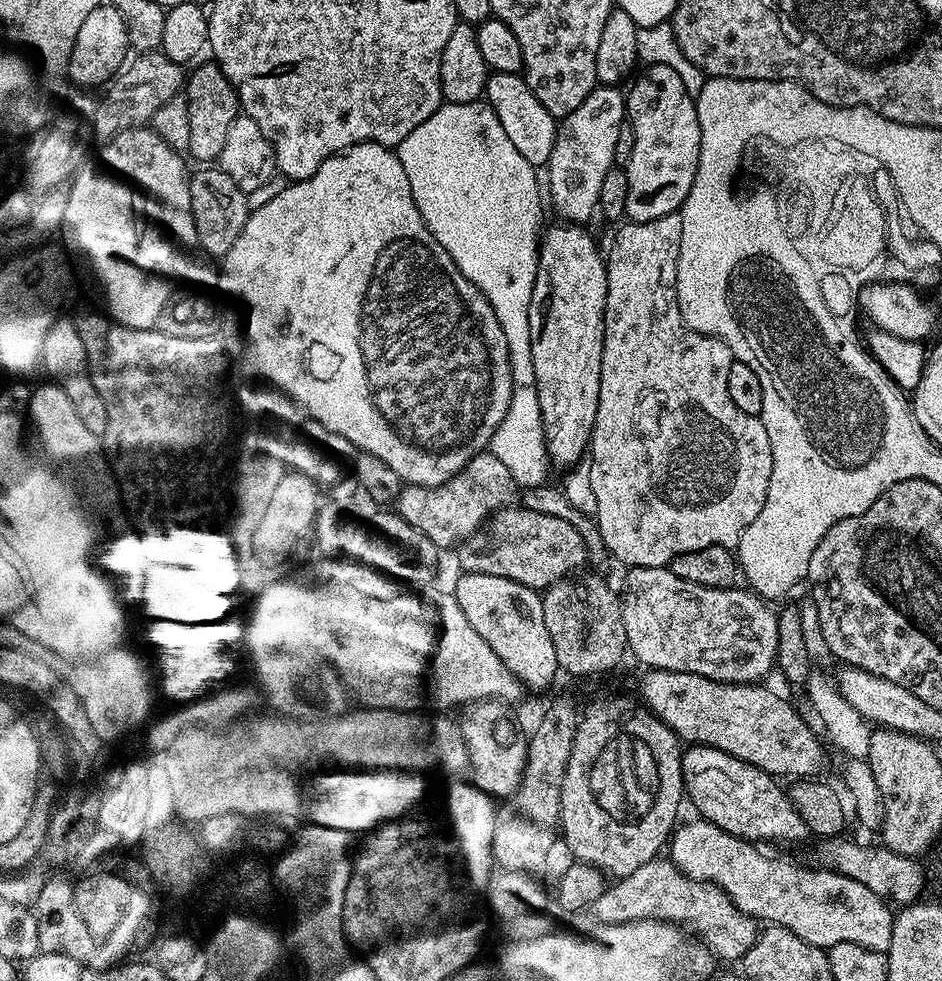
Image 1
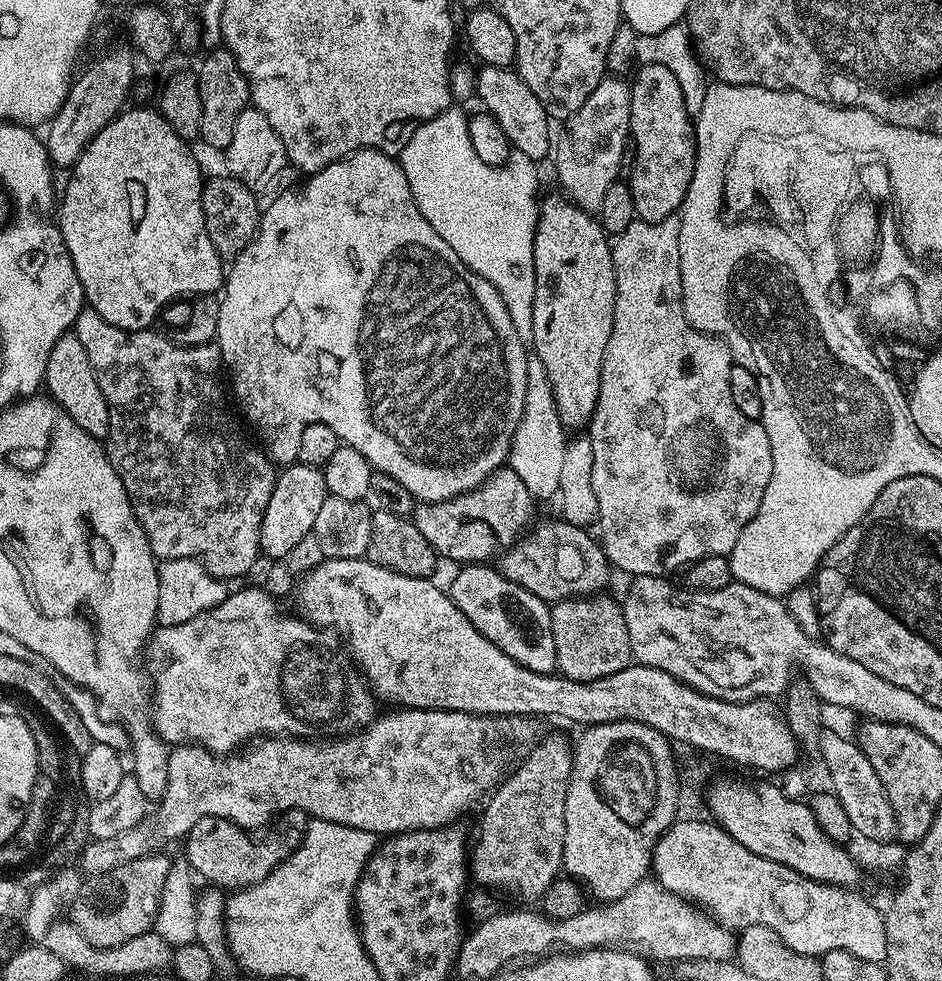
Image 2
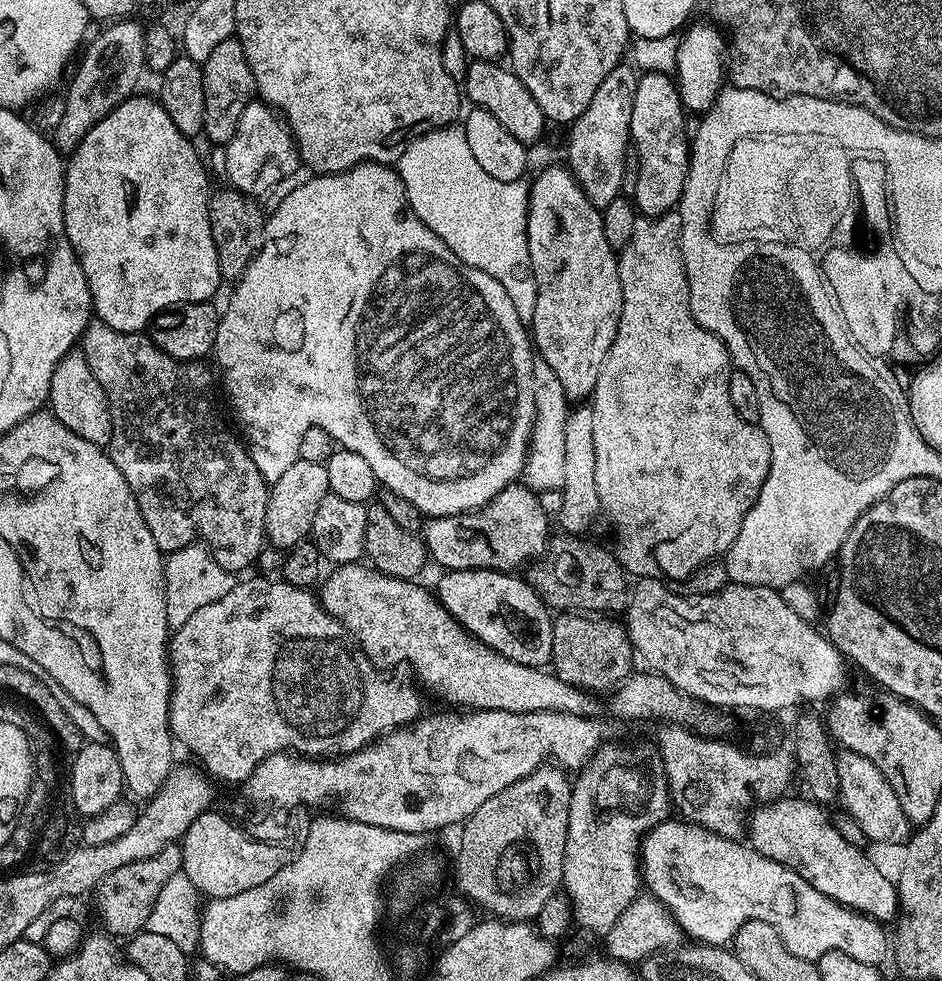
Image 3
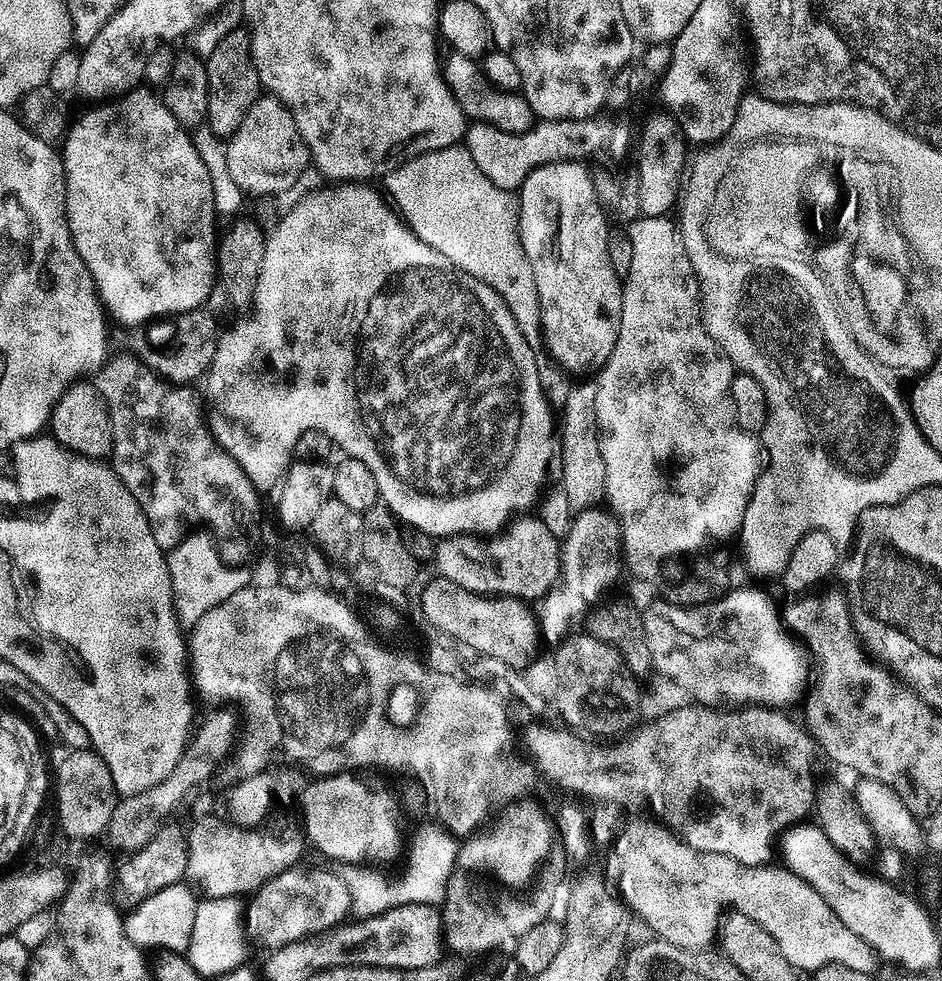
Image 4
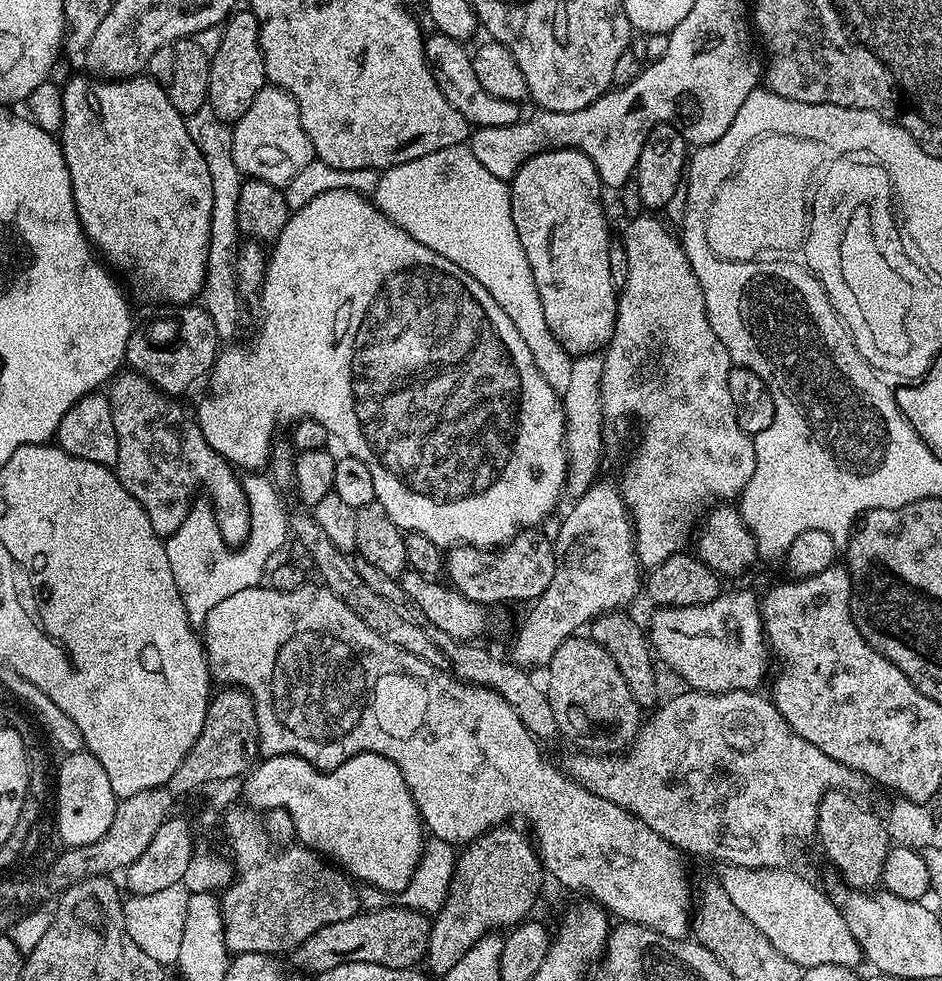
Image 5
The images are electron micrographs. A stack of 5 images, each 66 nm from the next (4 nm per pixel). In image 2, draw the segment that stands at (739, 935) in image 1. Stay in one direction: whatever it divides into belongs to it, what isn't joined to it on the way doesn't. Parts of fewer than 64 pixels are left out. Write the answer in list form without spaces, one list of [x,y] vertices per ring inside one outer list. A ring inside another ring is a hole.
[[[645,878],[622,897],[612,900],[616,924],[612,924],[612,946],[627,946],[650,952],[664,962],[677,960],[732,960],[736,956],[737,937],[715,917],[697,910],[689,901],[667,893],[658,880]]]

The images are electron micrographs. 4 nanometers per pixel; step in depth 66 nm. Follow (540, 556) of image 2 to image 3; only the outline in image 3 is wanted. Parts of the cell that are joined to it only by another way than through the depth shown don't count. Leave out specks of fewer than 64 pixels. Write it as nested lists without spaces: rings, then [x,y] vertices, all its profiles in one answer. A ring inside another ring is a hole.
[[[576,534],[553,535],[546,549],[546,558],[541,558],[527,569],[526,579],[540,599],[552,610],[579,610],[584,614],[616,614],[630,599],[630,580],[611,551],[599,548],[596,544],[587,544]]]

